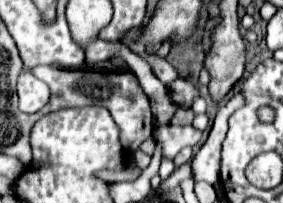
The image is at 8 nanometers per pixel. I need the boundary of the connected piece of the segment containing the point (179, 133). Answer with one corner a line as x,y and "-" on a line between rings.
168,126
158,128
154,138
162,144
162,156
172,160
184,146
196,146
202,138
202,132
194,126

